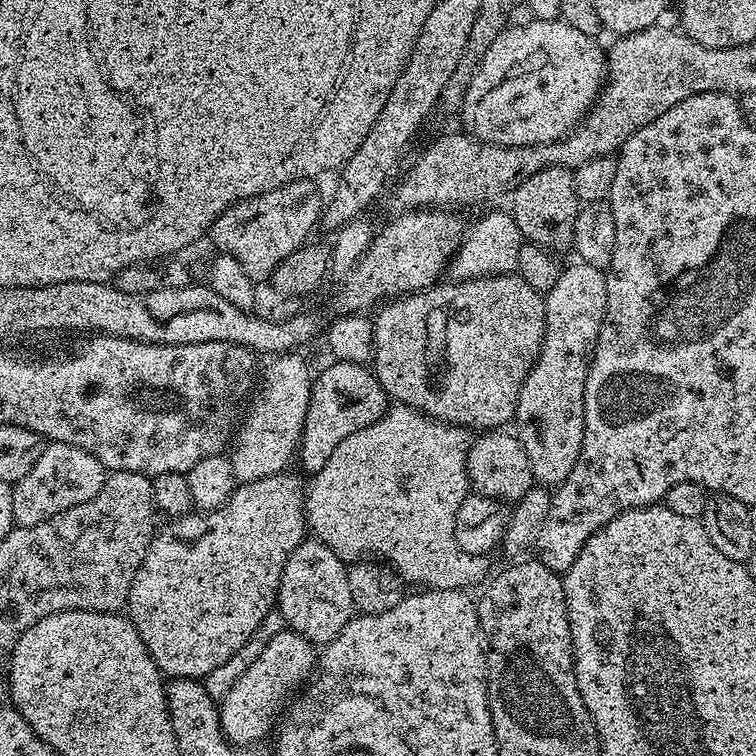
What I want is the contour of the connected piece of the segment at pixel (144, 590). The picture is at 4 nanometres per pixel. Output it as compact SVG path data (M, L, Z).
M285 470L274 474L270 478L262 478L258 482L240 484L236 491L232 493L230 499L221 508L216 508L212 512L200 512L199 514L189 514L187 516L177 516L167 521L168 525L161 527L152 538L152 544L148 548L146 558L142 566L138 566L138 574L134 574L134 582L128 591L128 602L126 605L126 615L138 630L146 650L154 658L156 665L160 667L161 673L168 678L206 678L218 666L222 666L258 630L258 626L266 618L268 612L276 608L276 595L279 590L279 578L282 577L282 568L286 565L286 560L291 552L306 539L306 517L304 514L304 497L306 495L305 481L300 481L292 473L292 470Z

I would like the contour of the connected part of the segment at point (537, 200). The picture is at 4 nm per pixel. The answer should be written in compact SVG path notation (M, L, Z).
M547 168L546 170L538 170L538 174L526 178L526 182L522 182L522 186L518 186L510 193L510 201L511 200L512 208L510 207L510 215L514 218L514 222L518 226L521 237L523 237L527 243L537 244L557 254L563 253L563 248L566 248L566 250L572 248L574 218L578 218L581 203L576 197L574 178L569 169Z

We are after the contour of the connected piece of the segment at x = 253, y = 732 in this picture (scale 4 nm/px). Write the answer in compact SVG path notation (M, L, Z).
M281 630L274 634L274 638L266 642L266 650L262 650L262 654L250 662L250 670L246 670L246 674L234 682L230 694L219 701L220 725L225 737L236 746L258 743L271 730L272 723L274 728L290 697L313 675L317 664L317 645L291 630Z

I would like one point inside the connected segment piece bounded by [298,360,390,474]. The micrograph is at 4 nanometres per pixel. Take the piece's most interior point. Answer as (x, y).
(346, 397)

